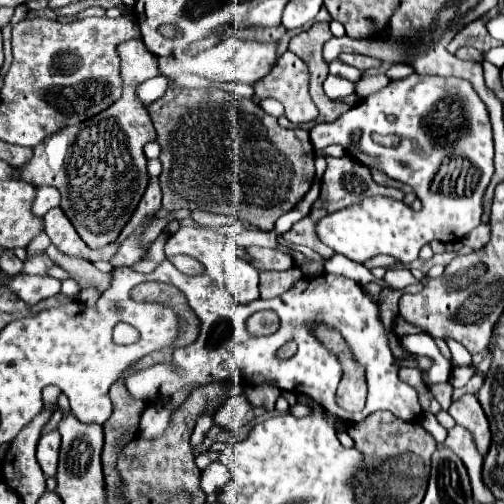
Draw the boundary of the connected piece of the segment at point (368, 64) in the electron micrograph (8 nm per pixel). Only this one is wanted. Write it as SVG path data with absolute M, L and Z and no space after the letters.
M341 55L339 57L343 63L347 63L347 65L353 65L353 67L357 67L359 71L367 71L367 69L371 69L371 67L379 67L381 65L381 61L379 59L375 59L375 57L367 57L367 55Z

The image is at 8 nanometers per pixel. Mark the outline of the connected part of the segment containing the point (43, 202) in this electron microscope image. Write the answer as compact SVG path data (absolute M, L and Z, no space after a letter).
M37 187L33 213L43 217L49 209L59 207L59 201L61 201L61 195L59 195L59 191L55 191L55 187Z

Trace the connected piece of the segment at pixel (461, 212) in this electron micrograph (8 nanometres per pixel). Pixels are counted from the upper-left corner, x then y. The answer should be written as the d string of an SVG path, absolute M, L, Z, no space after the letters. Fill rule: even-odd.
M413 73L405 79L391 81L383 89L379 89L379 91L371 93L367 99L363 99L357 107L351 107L347 113L343 113L333 123L319 123L309 133L311 133L311 143L313 143L315 151L321 151L331 143L339 143L359 163L363 163L367 167L379 167L391 179L409 183L413 187L415 195L423 203L421 211L413 211L411 206L407 206L402 201L374 196L323 217L317 223L319 239L325 245L329 245L331 249L335 249L337 253L349 257L351 261L365 263L367 259L385 253L385 255L393 255L401 263L411 263L417 259L419 249L423 245L427 245L429 241L433 241L433 239L443 241L443 243L459 241L481 223L483 195L493 177L493 133L491 133L487 107L483 105L483 101L479 99L479 95L471 87L471 83L467 83L465 79L431 77L431 75ZM387 115L395 115L397 119L387 121L385 119ZM353 131L361 131L359 141L351 139ZM391 133L401 137L401 145L395 149L383 147L373 141L373 135L391 135Z

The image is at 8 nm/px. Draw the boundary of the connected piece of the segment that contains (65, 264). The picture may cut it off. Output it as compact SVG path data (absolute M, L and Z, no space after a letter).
M53 245L47 247L45 251L59 267L63 267L65 271L71 273L71 277L81 285L81 287L97 287L99 291L105 291L109 287L109 273L101 273L95 269L93 263L85 261L85 259L77 259L77 257L67 257L67 255L61 255Z

